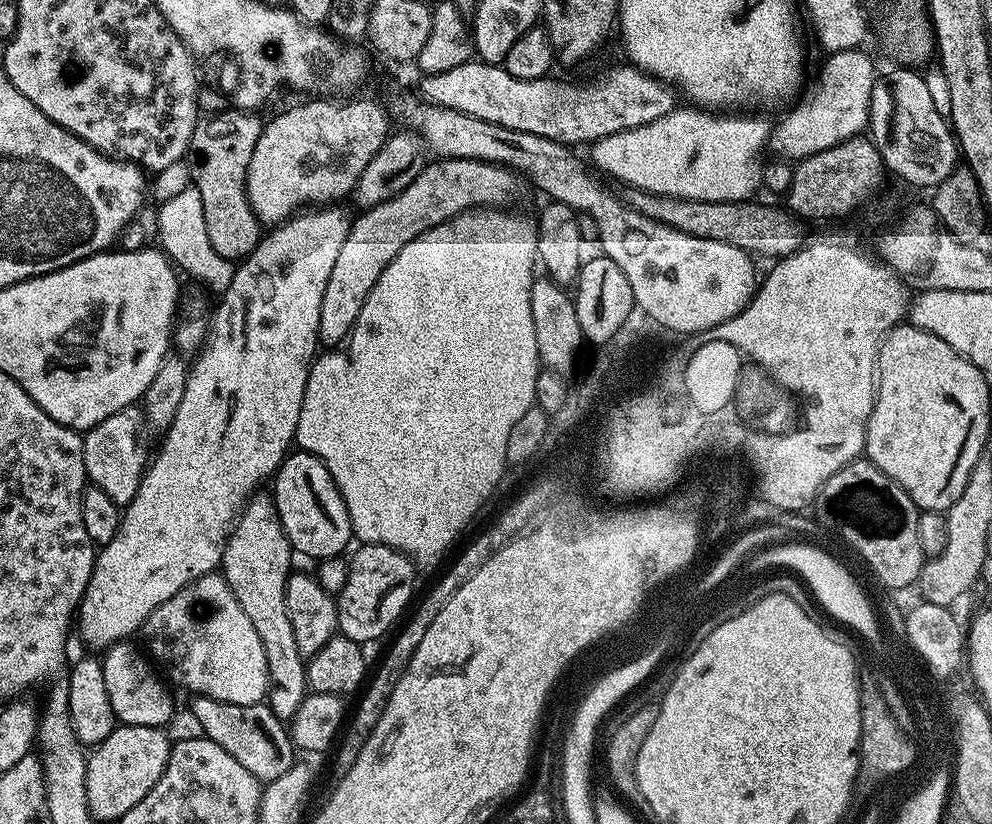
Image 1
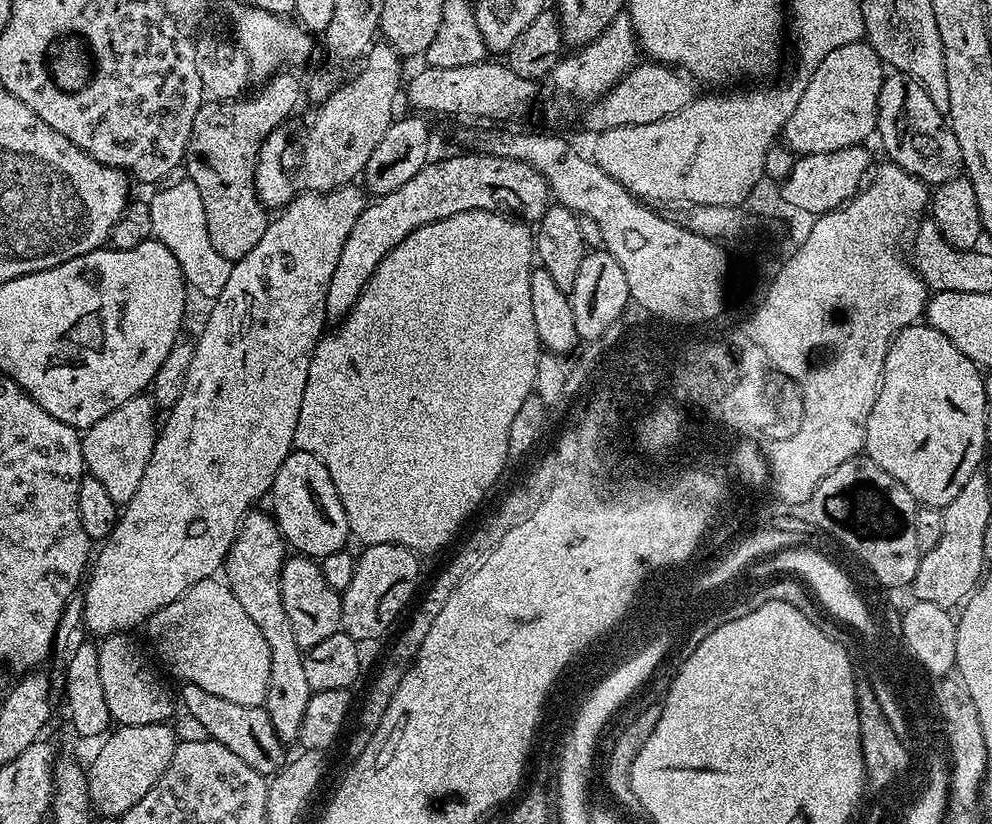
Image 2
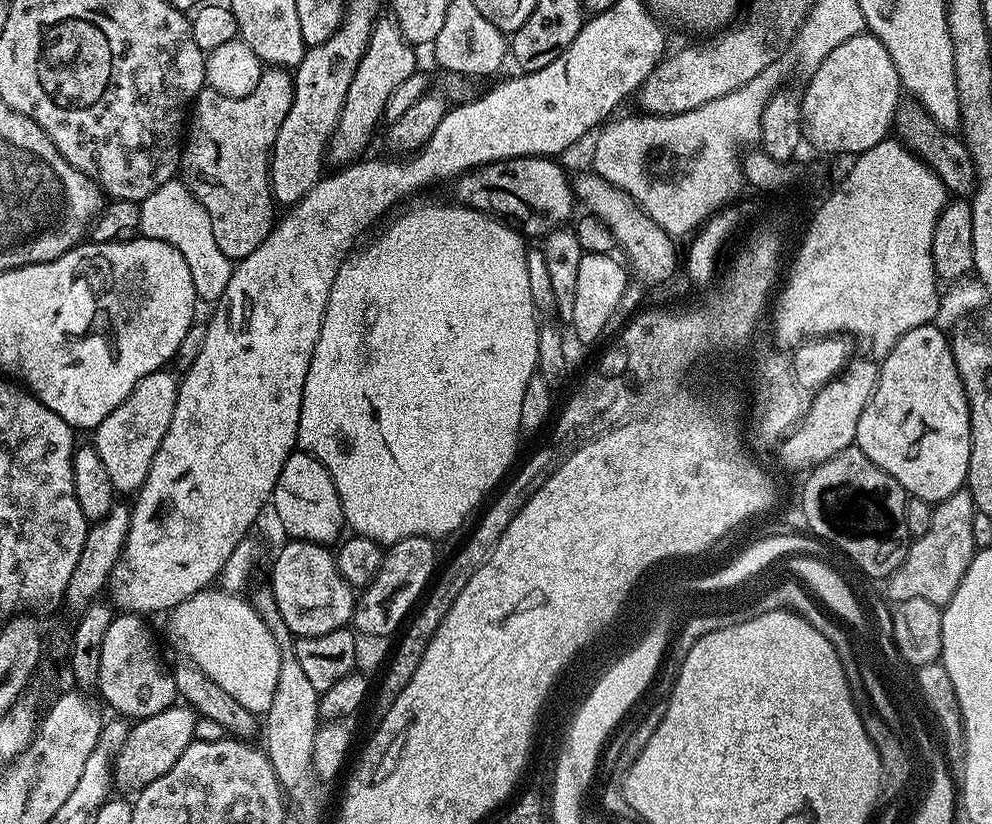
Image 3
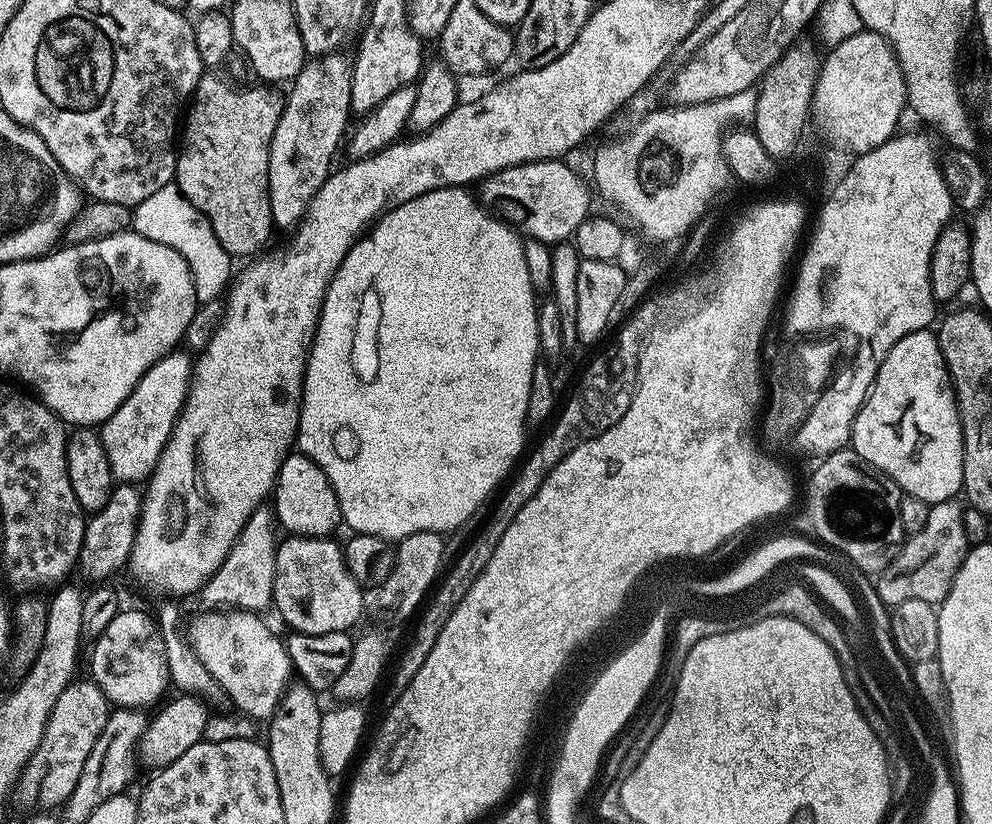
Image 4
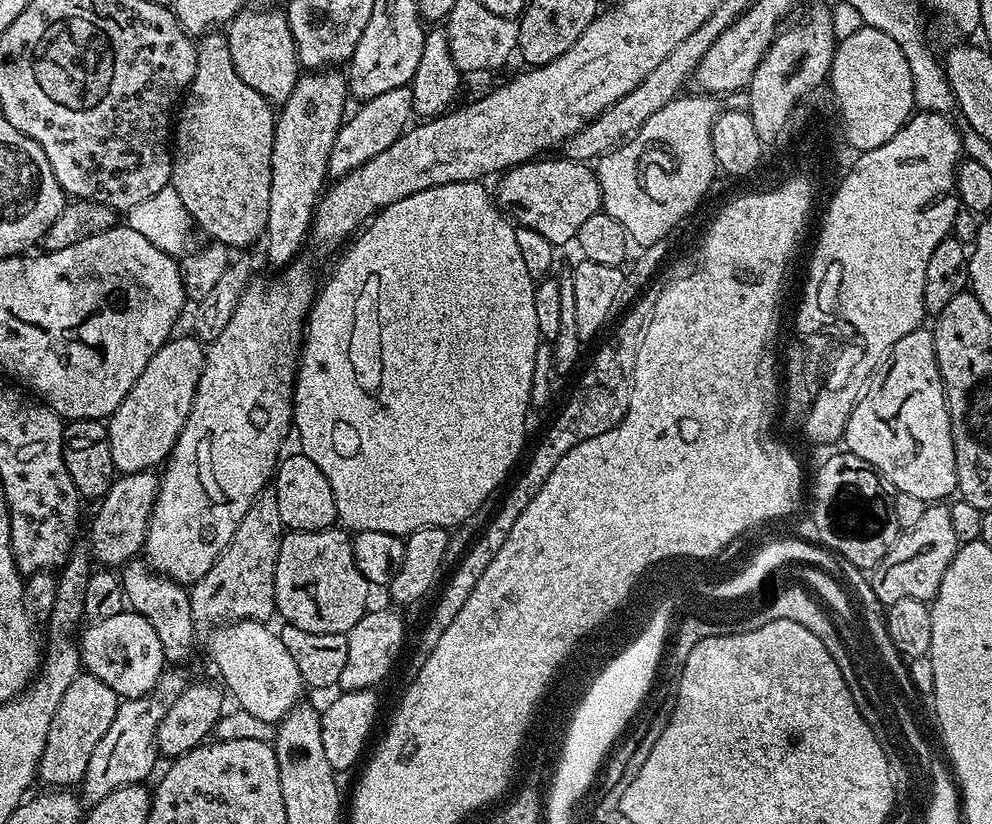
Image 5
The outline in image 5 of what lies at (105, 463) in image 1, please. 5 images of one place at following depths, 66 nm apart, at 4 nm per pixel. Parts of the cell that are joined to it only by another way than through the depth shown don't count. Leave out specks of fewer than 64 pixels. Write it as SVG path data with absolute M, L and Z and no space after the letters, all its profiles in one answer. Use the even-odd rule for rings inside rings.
M185 334L163 344L146 362L146 370L138 374L138 382L130 386L130 394L107 417L110 458L117 473L128 475L159 469L167 461L176 444L184 419L190 414L198 390L198 378L204 369L205 345L195 336Z

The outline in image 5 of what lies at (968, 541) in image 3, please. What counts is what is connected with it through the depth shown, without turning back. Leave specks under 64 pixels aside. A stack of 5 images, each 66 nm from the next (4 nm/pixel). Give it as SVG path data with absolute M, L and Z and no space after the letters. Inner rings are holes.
M944 502L929 503L918 526L909 528L900 535L891 550L885 554L884 561L875 569L876 577L872 576L870 580L873 594L884 606L902 598L914 598L925 602L935 600L942 580L948 573L948 567L960 547L961 542L954 532L951 507Z

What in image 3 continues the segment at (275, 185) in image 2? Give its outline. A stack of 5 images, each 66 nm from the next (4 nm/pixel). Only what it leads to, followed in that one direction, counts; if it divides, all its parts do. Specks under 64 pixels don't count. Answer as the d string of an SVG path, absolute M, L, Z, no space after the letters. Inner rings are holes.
M377 19L370 42L358 62L358 70L354 70L354 82L350 82L350 90L346 90L346 100L340 110L336 128L327 143L327 159L332 159L336 166L347 166L359 161L367 153L364 151L367 150L380 119L385 119L394 90L398 90L398 86L402 86L402 82L406 82L406 78L417 71L416 56L412 52L415 52L413 45L404 39L395 20Z

